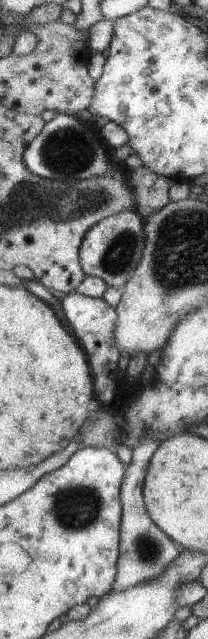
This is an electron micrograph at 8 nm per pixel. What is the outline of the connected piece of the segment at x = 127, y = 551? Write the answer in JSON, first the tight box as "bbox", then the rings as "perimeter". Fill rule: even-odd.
{"bbox":[114,438,181,592],"perimeter":[[[143,438],[132,450],[132,459],[126,466],[124,483],[121,496],[123,503],[123,521],[121,524],[120,563],[114,590],[121,592],[127,588],[137,586],[139,582],[151,582],[155,578],[161,578],[173,560],[179,558],[181,546],[178,545],[154,520],[146,507],[144,484],[149,472],[149,464],[155,456],[155,452],[161,446],[161,438]]]}

